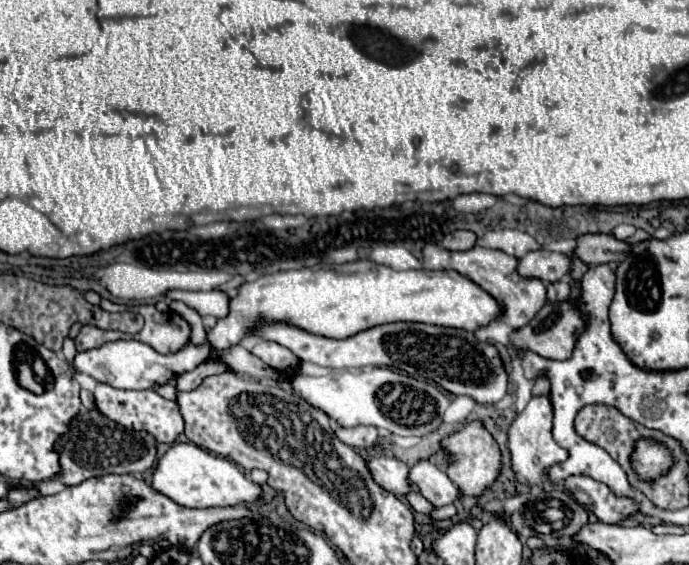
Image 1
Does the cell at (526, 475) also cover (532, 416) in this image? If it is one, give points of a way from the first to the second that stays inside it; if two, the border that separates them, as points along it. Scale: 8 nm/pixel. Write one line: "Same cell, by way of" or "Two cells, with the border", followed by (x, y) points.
Same cell, by way of (533, 448)

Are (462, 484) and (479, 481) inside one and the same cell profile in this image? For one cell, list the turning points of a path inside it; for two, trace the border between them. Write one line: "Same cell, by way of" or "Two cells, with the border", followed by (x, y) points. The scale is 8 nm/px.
Same cell, by way of (471, 483)

